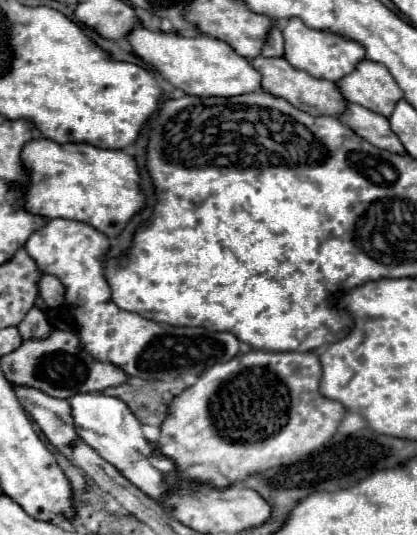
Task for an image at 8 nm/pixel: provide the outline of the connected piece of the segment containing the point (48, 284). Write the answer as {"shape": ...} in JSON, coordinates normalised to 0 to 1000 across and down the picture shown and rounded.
{"shape":[[[103,512],[98,523],[94,523],[94,553],[103,557],[103,564],[108,564],[118,576],[151,572],[151,564],[156,564],[151,531],[146,531],[132,516]]]}

